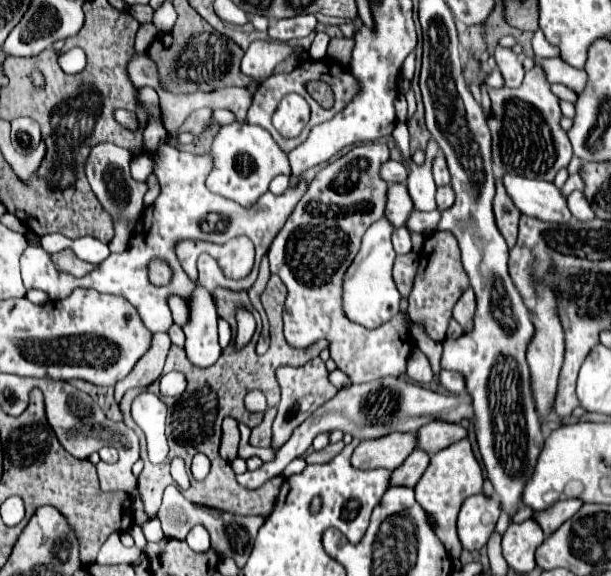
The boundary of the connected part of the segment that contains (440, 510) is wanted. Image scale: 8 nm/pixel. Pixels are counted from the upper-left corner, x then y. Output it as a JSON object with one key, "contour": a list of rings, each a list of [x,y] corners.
{"contour":[[[462,439],[454,445],[438,451],[436,455],[432,455],[428,469],[424,471],[424,475],[420,477],[420,481],[414,487],[416,501],[420,503],[420,507],[424,507],[424,511],[428,511],[428,515],[432,519],[432,527],[436,531],[436,537],[440,541],[444,541],[444,547],[446,547],[446,551],[452,559],[458,559],[460,553],[462,553],[460,539],[458,539],[458,533],[456,533],[458,511],[460,511],[466,497],[482,491],[482,483],[484,483],[482,467],[472,453],[470,441]]]}

